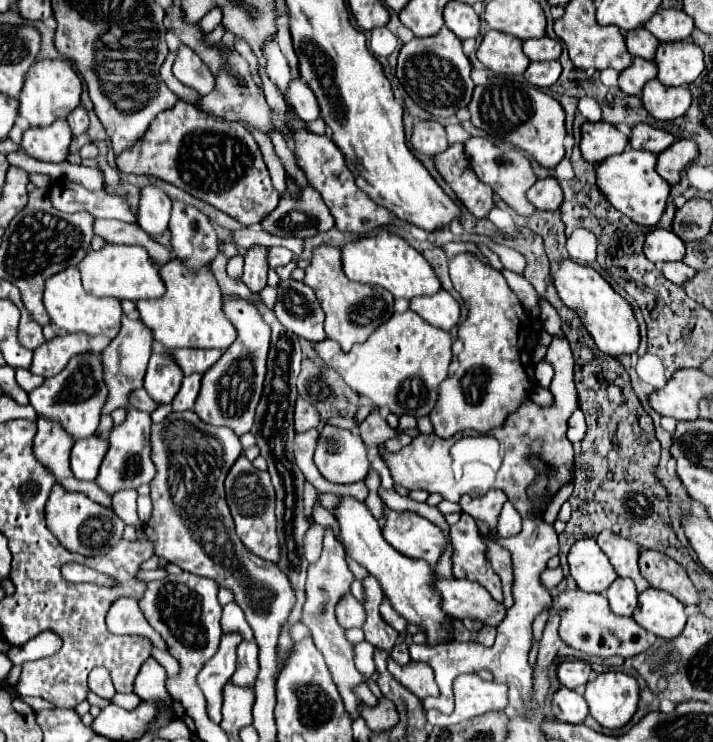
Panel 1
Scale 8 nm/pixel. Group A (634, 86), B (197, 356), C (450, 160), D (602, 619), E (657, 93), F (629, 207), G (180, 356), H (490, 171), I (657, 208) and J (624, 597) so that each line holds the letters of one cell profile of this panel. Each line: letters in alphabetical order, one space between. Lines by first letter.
A
B G
C
D
E
F I
H
J

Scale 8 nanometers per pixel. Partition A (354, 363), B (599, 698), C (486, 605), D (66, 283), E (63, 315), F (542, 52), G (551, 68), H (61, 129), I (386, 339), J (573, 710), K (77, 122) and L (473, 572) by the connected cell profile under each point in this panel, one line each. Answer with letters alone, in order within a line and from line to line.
A I
B
C
D E
F
G
H
J
K
L

